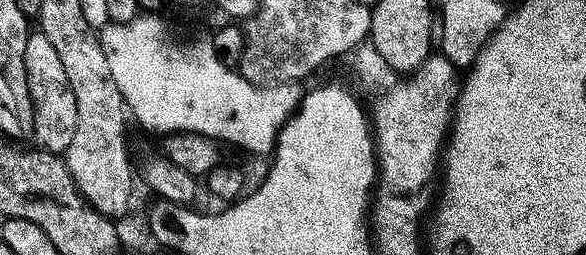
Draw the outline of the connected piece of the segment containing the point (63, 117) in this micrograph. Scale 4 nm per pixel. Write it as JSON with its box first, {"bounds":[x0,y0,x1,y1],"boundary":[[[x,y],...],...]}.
{"bounds":[25,32,77,155],"boundary":[[[41,32],[32,33],[25,53],[25,69],[28,73],[28,86],[35,112],[33,138],[40,142],[42,149],[49,154],[66,155],[73,136],[77,136],[77,96],[69,88],[69,76],[57,57],[53,44]]]}

